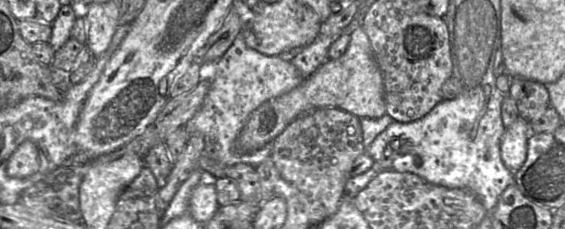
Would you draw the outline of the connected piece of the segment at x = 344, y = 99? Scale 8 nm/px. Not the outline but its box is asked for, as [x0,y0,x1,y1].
[234,25,386,154]

